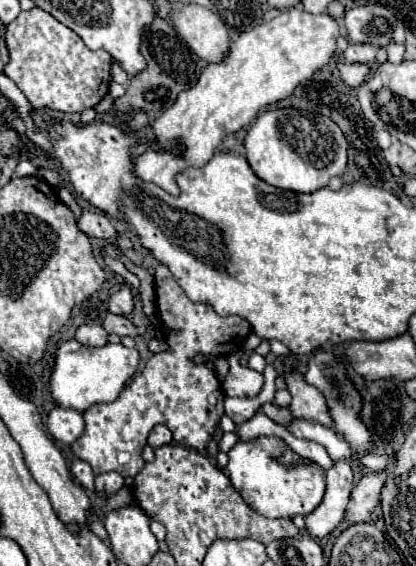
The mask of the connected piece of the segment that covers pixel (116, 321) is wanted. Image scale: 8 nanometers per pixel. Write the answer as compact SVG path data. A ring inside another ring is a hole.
M110 312L106 314L102 326L104 326L106 332L118 334L118 336L143 335L148 328L148 325L136 327L126 316L116 316L116 314L110 314Z

